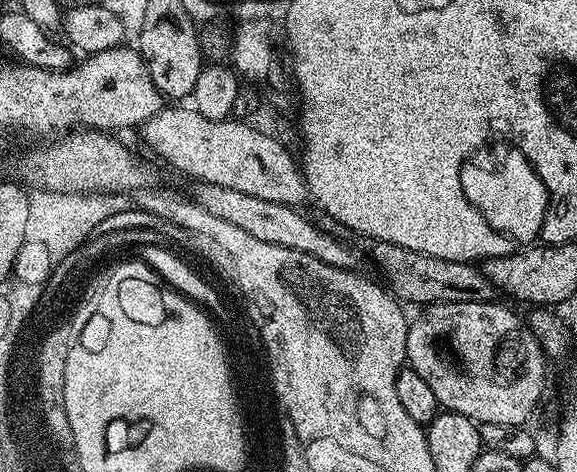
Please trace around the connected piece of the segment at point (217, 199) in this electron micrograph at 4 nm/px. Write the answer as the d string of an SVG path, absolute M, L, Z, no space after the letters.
M200 184L197 187L195 203L200 204L214 218L222 218L222 222L231 222L246 234L254 234L258 242L274 242L274 246L286 246L290 250L302 250L302 254L310 254L322 262L326 262L335 268L349 270L359 269L360 252L351 248L338 236L332 236L320 229L319 223L307 220L300 213L299 207L291 204L279 204L278 202L266 202L266 198L254 198L254 194L242 194L242 190L226 190L222 186L213 184Z

